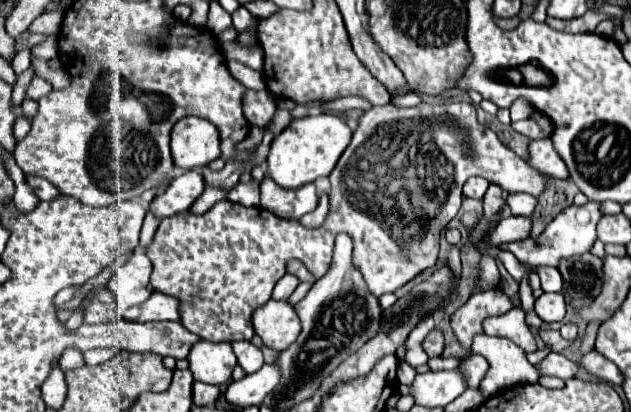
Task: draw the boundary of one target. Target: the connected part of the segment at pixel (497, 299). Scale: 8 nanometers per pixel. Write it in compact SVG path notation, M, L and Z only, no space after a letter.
M494 288L494 290L486 290L480 294L472 294L466 304L462 304L452 316L450 316L450 326L456 334L456 338L462 342L462 346L470 346L472 344L472 336L482 332L482 320L486 316L498 316L504 314L512 308L510 298Z

